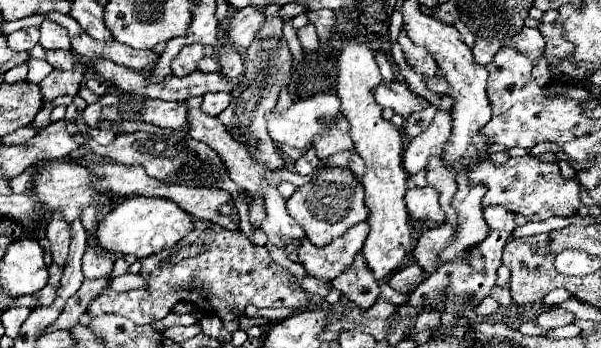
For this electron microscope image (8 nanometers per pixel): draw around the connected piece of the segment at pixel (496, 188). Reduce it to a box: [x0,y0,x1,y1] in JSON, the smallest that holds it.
[468,156,580,220]

